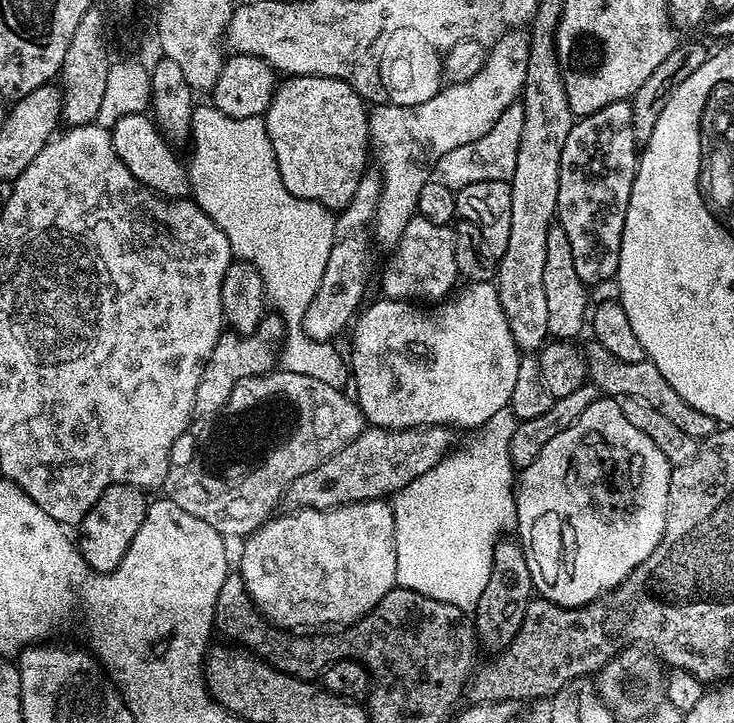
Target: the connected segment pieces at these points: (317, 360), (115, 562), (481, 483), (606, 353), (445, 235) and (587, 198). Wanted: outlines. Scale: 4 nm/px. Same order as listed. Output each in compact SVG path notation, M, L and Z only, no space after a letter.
M204 102L204 105L193 107L192 110L192 131L190 133L190 145L192 144L192 161L187 161L188 183L190 185L191 199L196 201L196 205L204 211L209 218L216 223L218 230L222 230L222 234L226 234L226 238L230 242L230 250L236 260L245 260L248 264L252 264L258 270L258 274L264 283L264 295L274 307L275 315L280 317L280 321L284 323L284 342L280 346L280 354L278 364L281 369L290 374L306 374L310 378L316 379L318 382L326 382L326 386L334 386L343 389L344 383L347 385L350 380L350 368L344 360L336 352L331 352L329 345L323 340L312 340L308 334L304 332L304 319L306 318L306 308L310 306L310 302L314 302L314 296L318 294L318 284L322 282L322 273L326 271L326 262L330 259L330 246L334 246L336 239L334 238L334 230L336 229L336 216L329 209L323 208L318 202L310 202L298 198L294 194L290 194L290 190L286 190L286 186L282 182L282 174L278 170L278 162L274 158L274 146L270 146L270 138L264 129L263 119L259 116L254 118L230 118L226 114L222 114L222 110L213 108L211 103Z
M115 484L106 490L90 506L86 518L78 526L80 540L78 536L78 547L80 556L93 572L112 572L120 565L126 550L130 550L130 542L134 542L134 534L138 534L138 526L148 513L149 501L144 500L145 493L139 488L134 488L129 484Z
M509 407L498 410L498 414L481 424L473 435L477 436L472 440L472 448L466 449L461 456L453 455L438 462L438 466L426 470L426 474L414 478L414 482L395 493L391 505L396 539L396 583L399 587L426 594L438 602L450 602L465 610L475 609L478 598L482 598L482 590L486 590L486 582L490 582L494 546L503 533L500 531L507 524L509 527L516 515L514 465L508 457L508 446L517 423Z
M594 338L589 339L588 345L583 345L582 351L588 367L588 380L605 397L638 398L638 402L650 406L663 417L670 418L670 422L674 422L674 426L680 427L685 434L697 438L717 431L717 420L710 418L710 414L702 414L702 410L694 410L694 406L686 403L678 394L678 390L674 390L674 386L670 386L670 382L662 378L662 370L658 370L658 366L654 366L652 360L646 358L642 362L622 362L614 358L614 354L610 354L610 350L606 350L606 346L602 346Z
M419 214L413 216L412 221L402 230L402 238L391 249L388 265L384 268L384 277L380 284L384 287L383 295L389 300L407 300L409 302L439 302L457 287L456 280L460 276L458 258L454 250L456 233L449 225L438 222L426 222Z
M628 100L610 102L594 114L579 117L566 138L566 146L562 146L556 220L570 238L574 271L586 285L609 283L616 275L637 163L634 114Z

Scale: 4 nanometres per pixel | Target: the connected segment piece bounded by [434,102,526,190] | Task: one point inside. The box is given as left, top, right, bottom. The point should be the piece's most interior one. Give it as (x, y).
(491, 158)

